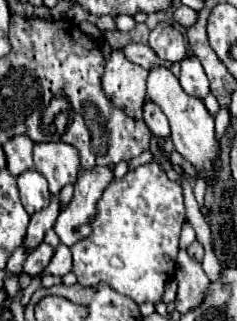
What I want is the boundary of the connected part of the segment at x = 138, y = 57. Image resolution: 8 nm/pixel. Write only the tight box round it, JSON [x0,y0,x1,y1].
[121,43,171,69]

